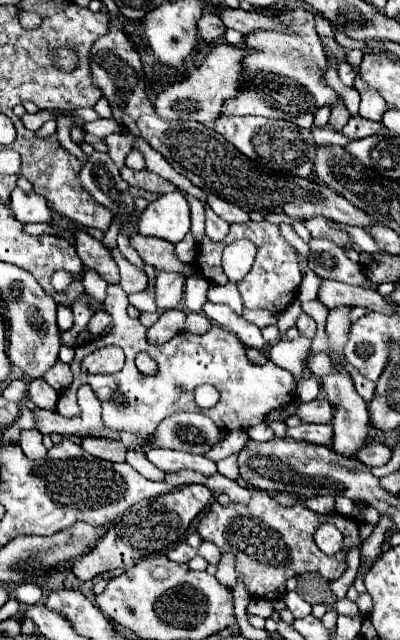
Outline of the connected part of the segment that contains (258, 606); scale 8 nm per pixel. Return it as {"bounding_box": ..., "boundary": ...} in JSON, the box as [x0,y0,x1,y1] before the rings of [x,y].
{"bounding_box":[247,599,274,617],"boundary":[[[251,599],[247,606],[247,612],[251,612],[251,614],[270,613],[271,617],[274,612],[273,604],[265,602],[263,599]]]}

